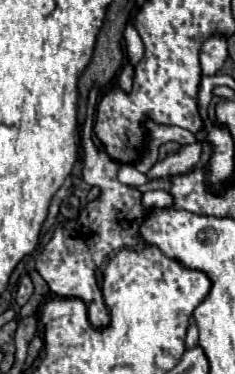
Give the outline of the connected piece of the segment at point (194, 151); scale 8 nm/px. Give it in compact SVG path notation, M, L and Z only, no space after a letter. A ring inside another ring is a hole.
M205 130L197 132L197 142L195 144L189 144L189 146L183 146L177 154L169 154L165 160L159 160L149 172L147 172L147 178L151 180L161 180L161 178L169 178L173 174L185 174L189 172L201 158L201 140L205 136Z

